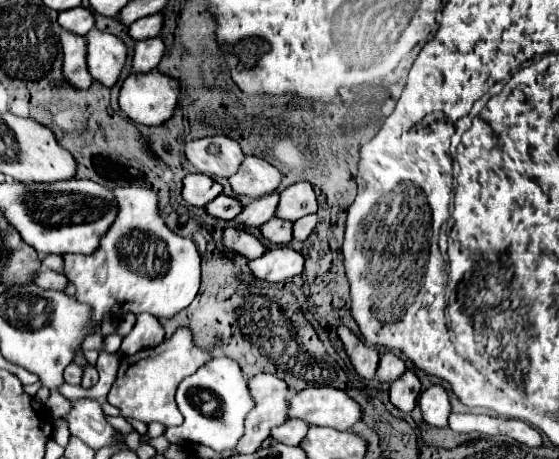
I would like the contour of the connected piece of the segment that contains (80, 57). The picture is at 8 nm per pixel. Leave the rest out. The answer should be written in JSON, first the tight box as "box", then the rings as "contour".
{"box":[60,33,92,89],"contour":[[[60,33],[62,45],[62,75],[64,81],[76,89],[88,89],[92,85],[90,75],[86,73],[86,45],[84,37],[74,37],[74,33]]]}

